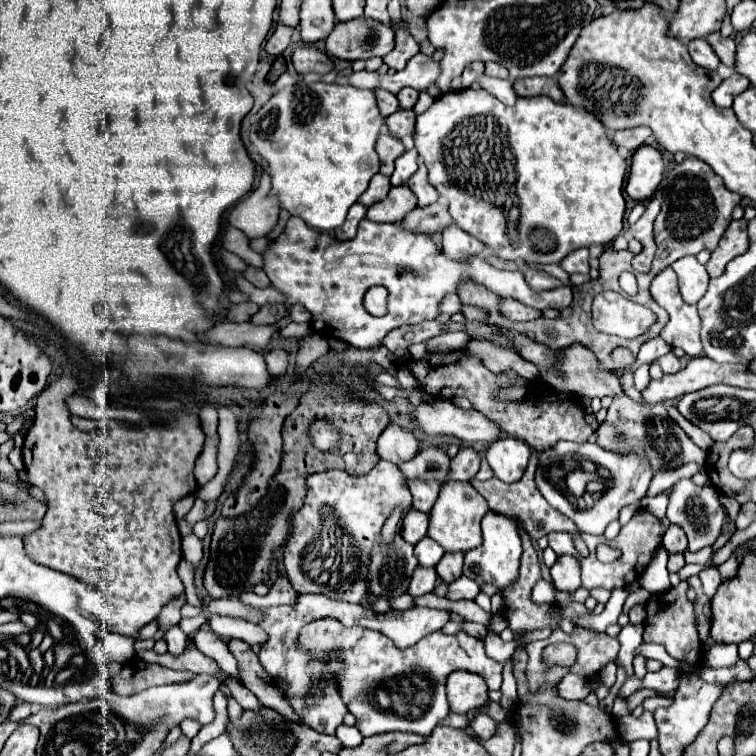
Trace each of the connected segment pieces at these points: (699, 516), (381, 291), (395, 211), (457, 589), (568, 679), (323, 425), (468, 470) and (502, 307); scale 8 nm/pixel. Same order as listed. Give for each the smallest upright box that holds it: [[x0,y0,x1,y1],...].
[[667,480,725,552],[365,288,387,316],[367,184,417,222],[445,576,479,600],[557,672,591,700],[309,420,339,450],[447,448,481,480],[499,298,540,322]]

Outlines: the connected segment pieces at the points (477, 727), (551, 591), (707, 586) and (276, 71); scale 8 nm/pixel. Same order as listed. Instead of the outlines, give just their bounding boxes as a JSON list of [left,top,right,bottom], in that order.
[[471,714,497,738],[533,580,555,604],[699,568,721,600],[267,55,287,83]]

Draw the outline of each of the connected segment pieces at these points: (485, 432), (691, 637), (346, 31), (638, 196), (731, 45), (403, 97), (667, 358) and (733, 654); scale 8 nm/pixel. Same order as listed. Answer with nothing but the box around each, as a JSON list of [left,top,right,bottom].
[[411,400,505,442],[643,582,701,660],[327,18,395,60],[625,146,665,202],[707,32,737,66],[397,88,419,110],[657,352,681,374],[705,644,739,668]]

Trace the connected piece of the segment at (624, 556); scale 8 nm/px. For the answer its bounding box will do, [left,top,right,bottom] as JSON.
[577,510,665,590]

